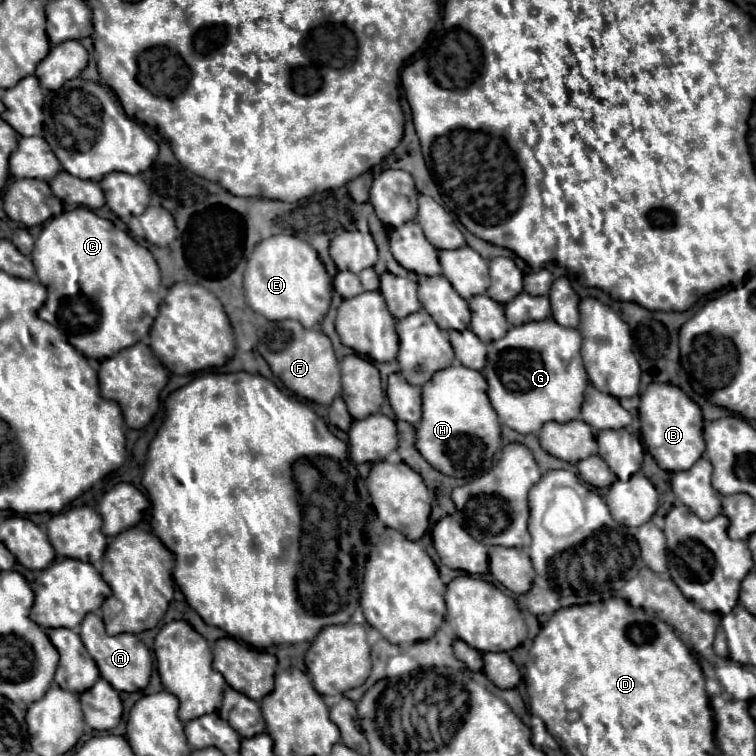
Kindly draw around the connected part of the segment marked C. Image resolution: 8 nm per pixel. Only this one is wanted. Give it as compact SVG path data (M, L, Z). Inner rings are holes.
M87 208L63 212L45 224L41 236L35 240L31 258L39 282L47 287L44 309L38 312L41 319L56 324L58 305L64 296L95 298L101 310L97 330L67 338L81 354L95 360L111 358L119 350L133 346L147 336L161 300L159 268L151 252L137 244L127 232L119 230L113 222L99 218Z

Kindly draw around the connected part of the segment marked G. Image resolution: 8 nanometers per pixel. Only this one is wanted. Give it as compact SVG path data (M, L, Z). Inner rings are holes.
M553 318L515 326L503 338L491 342L483 374L489 384L489 400L501 424L519 434L537 434L541 426L551 420L571 422L579 418L583 390L589 384L581 358L579 330L557 326ZM523 410L527 410L529 416L519 416Z

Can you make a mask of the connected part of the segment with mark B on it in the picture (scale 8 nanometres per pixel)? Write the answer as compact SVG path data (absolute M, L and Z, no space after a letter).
M657 382L649 384L645 394L641 396L639 420L641 420L641 434L647 452L667 472L689 470L689 466L693 466L693 462L697 462L705 452L705 440L701 438L701 430L703 430L701 410L677 386L657 384Z

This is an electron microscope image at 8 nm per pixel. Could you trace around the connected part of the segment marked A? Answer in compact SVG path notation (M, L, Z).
M87 614L85 620L79 626L79 636L87 648L87 652L91 654L91 658L95 660L101 676L119 692L137 692L143 690L149 684L151 678L151 652L147 650L147 646L135 636L135 634L117 634L117 636L109 636L105 632L103 620L97 614Z

